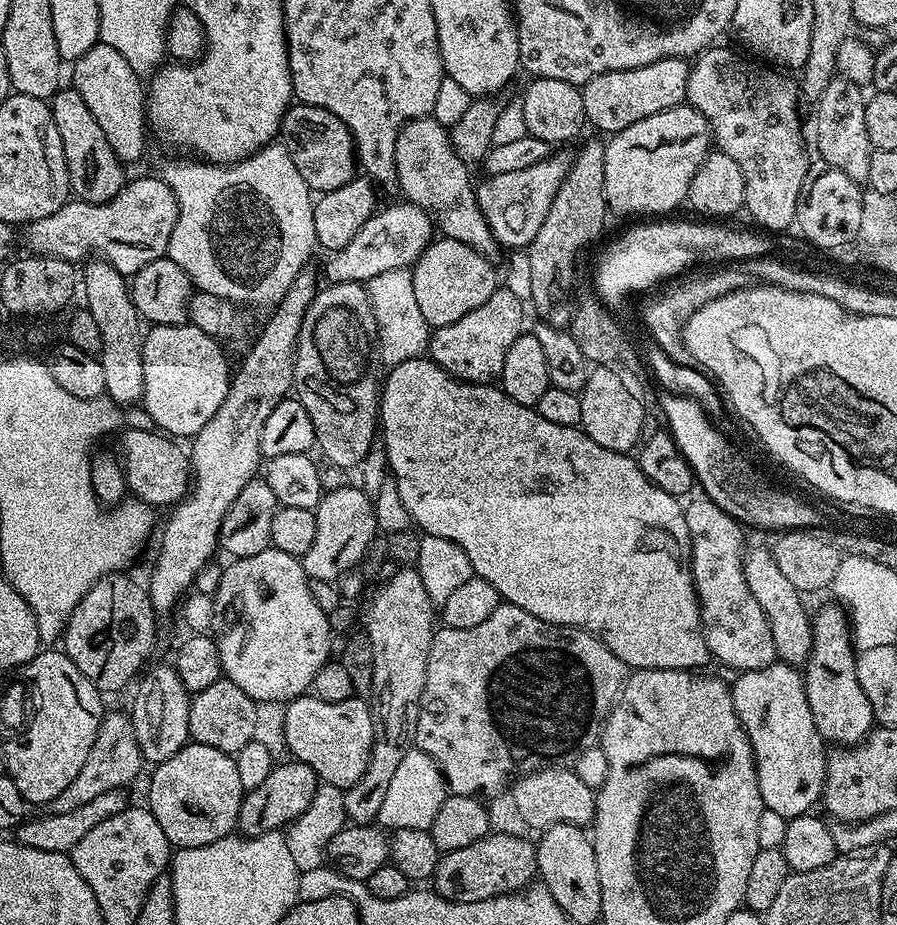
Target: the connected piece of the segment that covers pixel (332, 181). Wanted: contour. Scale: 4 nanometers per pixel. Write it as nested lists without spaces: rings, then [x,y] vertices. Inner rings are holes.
[[[299,102],[293,103],[284,116],[282,143],[290,158],[294,158],[298,174],[302,174],[313,193],[323,194],[338,190],[338,186],[346,186],[357,175],[356,141],[342,122],[342,118],[330,114],[330,110]]]

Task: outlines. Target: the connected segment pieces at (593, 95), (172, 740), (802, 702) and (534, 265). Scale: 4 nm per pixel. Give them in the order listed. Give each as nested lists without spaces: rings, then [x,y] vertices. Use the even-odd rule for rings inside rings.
[[[667,56],[665,60],[659,60],[646,66],[598,74],[590,82],[582,85],[585,121],[591,127],[593,124],[600,132],[613,134],[652,114],[683,105],[688,94],[689,67],[687,59]]]
[[[171,663],[154,664],[147,669],[148,677],[146,672],[139,681],[140,689],[132,700],[132,708],[130,707],[134,738],[138,738],[141,757],[147,763],[149,760],[149,765],[152,766],[166,762],[166,758],[174,758],[174,754],[178,754],[178,750],[189,743],[188,727],[192,705],[190,693],[178,678],[175,667]]]
[[[777,662],[765,668],[739,673],[735,678],[737,680],[730,684],[734,710],[746,730],[749,742],[752,743],[758,790],[762,794],[764,807],[774,810],[774,814],[782,814],[787,821],[811,813],[815,809],[812,807],[815,804],[817,807],[824,795],[826,741],[816,728],[814,714],[810,714],[803,675],[793,665]]]
[[[588,140],[580,148],[576,160],[571,161],[568,174],[558,194],[554,194],[554,202],[550,202],[550,214],[546,214],[546,222],[542,222],[542,230],[534,238],[534,242],[528,245],[526,253],[530,260],[531,285],[533,286],[531,307],[536,307],[541,321],[553,324],[556,328],[568,328],[572,323],[572,309],[574,307],[574,295],[572,287],[576,284],[576,259],[583,248],[588,248],[604,232],[604,216],[609,215],[608,203],[604,197],[604,153],[605,141]]]

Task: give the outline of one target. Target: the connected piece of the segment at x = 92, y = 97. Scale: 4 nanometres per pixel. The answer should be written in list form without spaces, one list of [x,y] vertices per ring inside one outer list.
[[[96,44],[82,58],[78,58],[71,65],[72,80],[71,87],[82,94],[82,102],[90,109],[90,114],[94,114],[98,121],[98,127],[102,134],[106,134],[106,142],[110,142],[110,150],[119,158],[121,164],[131,166],[135,160],[140,160],[144,156],[144,124],[146,128],[146,88],[142,85],[142,78],[114,50],[114,46]]]

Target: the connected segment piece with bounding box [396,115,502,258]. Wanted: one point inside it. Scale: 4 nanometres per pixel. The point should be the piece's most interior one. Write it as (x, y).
(428, 170)

